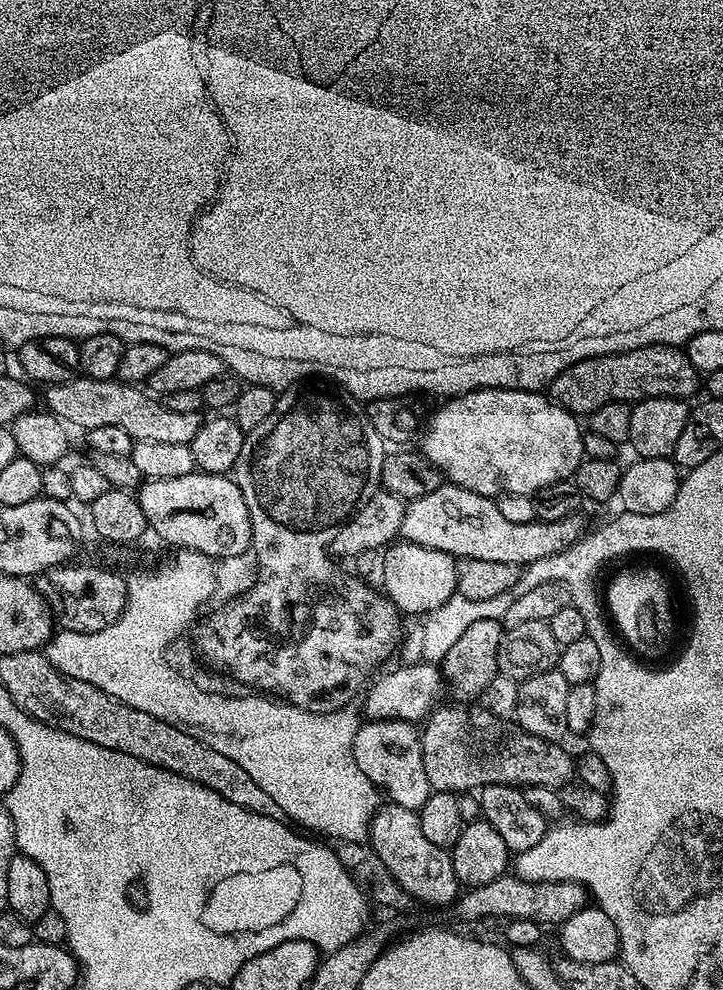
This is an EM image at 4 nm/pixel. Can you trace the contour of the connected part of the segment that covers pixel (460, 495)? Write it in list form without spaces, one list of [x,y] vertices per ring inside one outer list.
[[[441,482],[438,490],[430,490],[430,494],[405,503],[399,535],[409,544],[442,550],[462,560],[483,558],[486,562],[514,562],[527,566],[538,558],[550,558],[550,554],[566,550],[585,535],[586,528],[579,518],[575,514],[560,521],[509,522],[498,511],[493,497]]]

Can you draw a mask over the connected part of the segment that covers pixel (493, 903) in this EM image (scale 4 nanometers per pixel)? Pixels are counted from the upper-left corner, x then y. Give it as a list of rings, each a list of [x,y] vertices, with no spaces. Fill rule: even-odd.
[[[505,874],[499,876],[494,882],[487,883],[486,886],[468,888],[463,891],[457,899],[456,907],[458,906],[459,918],[466,922],[472,922],[472,924],[494,916],[499,920],[526,918],[544,926],[547,924],[559,926],[571,914],[584,908],[587,902],[588,892],[583,884],[569,880],[534,884],[514,874]]]

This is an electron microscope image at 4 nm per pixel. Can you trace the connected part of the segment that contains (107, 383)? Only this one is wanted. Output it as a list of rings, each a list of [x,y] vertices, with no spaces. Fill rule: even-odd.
[[[81,374],[68,384],[49,384],[43,392],[43,407],[54,413],[59,420],[72,426],[77,424],[81,430],[94,426],[118,426],[121,430],[126,430],[126,434],[130,434],[133,442],[141,440],[191,444],[202,423],[200,412],[177,414],[175,410],[166,407],[163,399],[149,394],[143,387],[129,384],[119,378],[95,380]]]

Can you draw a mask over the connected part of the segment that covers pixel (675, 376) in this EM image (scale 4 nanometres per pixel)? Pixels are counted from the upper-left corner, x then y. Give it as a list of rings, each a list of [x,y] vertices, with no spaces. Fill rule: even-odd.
[[[651,344],[629,352],[609,356],[591,356],[576,360],[547,385],[546,392],[553,404],[558,404],[577,418],[587,418],[594,410],[610,402],[633,405],[659,396],[689,398],[702,388],[701,373],[696,371],[683,347],[671,344]]]

